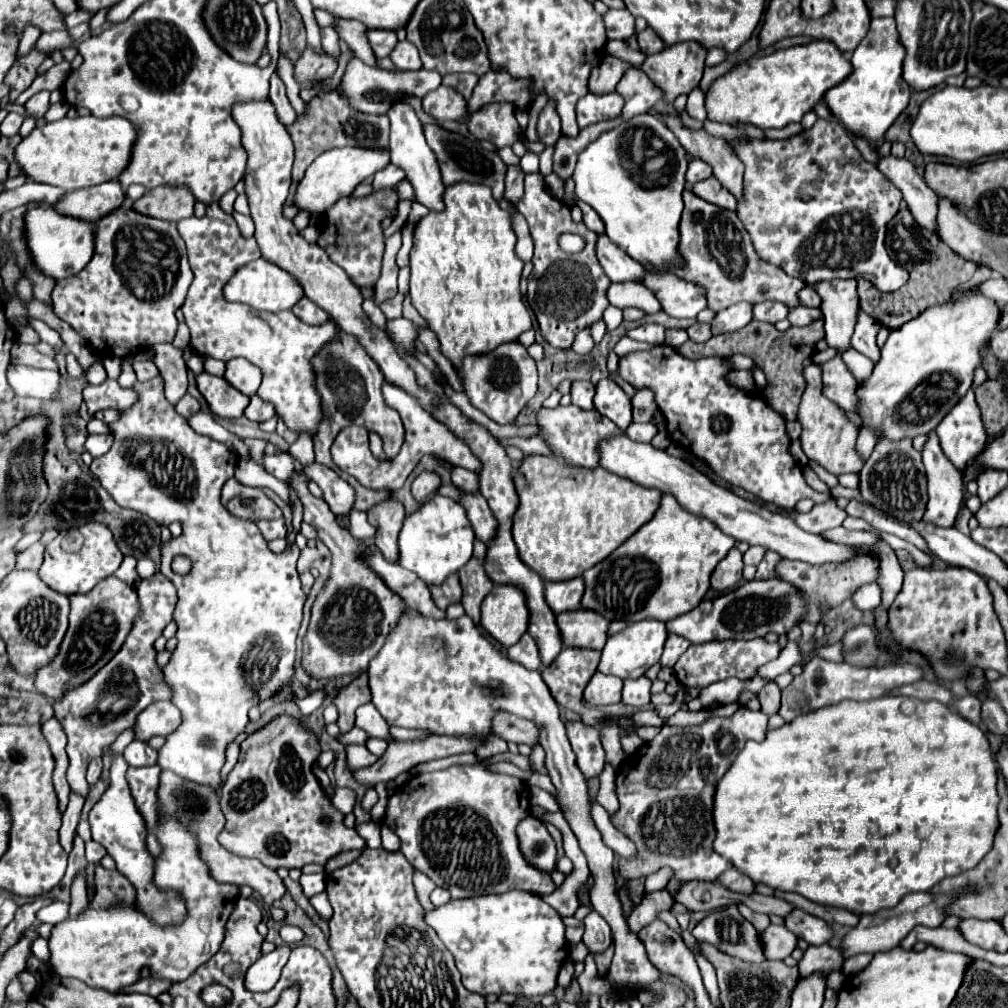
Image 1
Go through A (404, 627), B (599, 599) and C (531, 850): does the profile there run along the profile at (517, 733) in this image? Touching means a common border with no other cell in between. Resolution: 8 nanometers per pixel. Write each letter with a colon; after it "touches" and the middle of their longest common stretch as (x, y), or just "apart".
A: touches (519, 717)
B: apart
C: apart

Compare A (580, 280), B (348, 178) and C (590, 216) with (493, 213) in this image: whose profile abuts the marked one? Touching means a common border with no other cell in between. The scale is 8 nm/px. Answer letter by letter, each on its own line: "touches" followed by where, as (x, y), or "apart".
A: touches (527, 305)
B: apart
C: apart

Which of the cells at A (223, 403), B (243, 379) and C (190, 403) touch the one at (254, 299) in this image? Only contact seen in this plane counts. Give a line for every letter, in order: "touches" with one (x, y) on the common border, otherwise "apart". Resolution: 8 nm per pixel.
A: apart
B: apart
C: apart

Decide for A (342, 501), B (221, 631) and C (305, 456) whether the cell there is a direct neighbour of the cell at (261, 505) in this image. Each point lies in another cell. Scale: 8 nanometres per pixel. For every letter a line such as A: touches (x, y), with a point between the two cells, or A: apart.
A: apart
B: touches (227, 509)
C: apart

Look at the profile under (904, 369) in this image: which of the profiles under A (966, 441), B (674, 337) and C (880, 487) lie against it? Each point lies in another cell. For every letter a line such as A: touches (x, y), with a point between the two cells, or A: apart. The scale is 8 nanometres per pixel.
A: touches (952, 407)
B: apart
C: touches (895, 441)

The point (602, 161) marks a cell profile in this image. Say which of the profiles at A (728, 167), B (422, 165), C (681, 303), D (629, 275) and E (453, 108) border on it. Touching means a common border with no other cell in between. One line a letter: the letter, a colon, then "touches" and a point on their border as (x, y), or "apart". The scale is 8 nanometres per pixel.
A: touches (675, 135)
B: apart
C: touches (659, 274)
D: touches (624, 252)
E: apart

